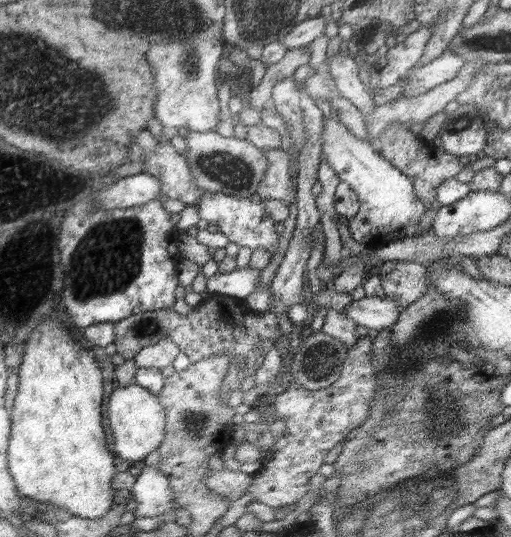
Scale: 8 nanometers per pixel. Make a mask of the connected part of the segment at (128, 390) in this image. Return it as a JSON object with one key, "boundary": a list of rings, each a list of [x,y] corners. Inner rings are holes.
{"boundary":[[[140,384],[119,386],[108,399],[107,428],[112,434],[112,447],[118,457],[126,461],[142,461],[148,454],[158,450],[164,443],[166,420],[164,406],[154,393]]]}

